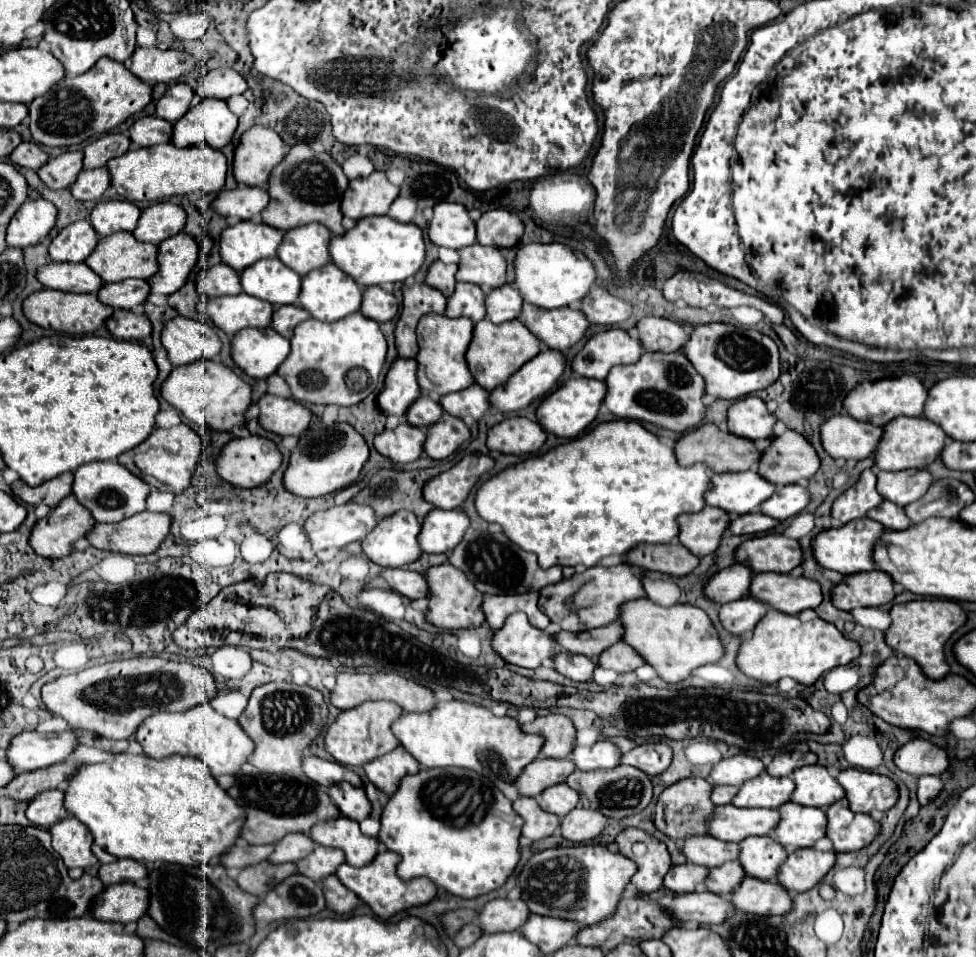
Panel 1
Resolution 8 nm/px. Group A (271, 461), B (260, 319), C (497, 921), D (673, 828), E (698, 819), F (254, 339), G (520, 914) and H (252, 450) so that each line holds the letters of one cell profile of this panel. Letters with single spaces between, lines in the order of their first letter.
A H
B
C G
D E
F

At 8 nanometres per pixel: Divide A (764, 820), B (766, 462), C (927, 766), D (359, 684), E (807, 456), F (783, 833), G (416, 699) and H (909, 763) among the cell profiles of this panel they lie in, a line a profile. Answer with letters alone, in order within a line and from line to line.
A
B E
C H
D G
F

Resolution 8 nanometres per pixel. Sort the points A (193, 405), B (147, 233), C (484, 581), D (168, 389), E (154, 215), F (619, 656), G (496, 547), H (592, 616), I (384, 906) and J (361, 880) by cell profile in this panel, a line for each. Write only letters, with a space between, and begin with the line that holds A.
A D
B E
C G
F
H
I J

